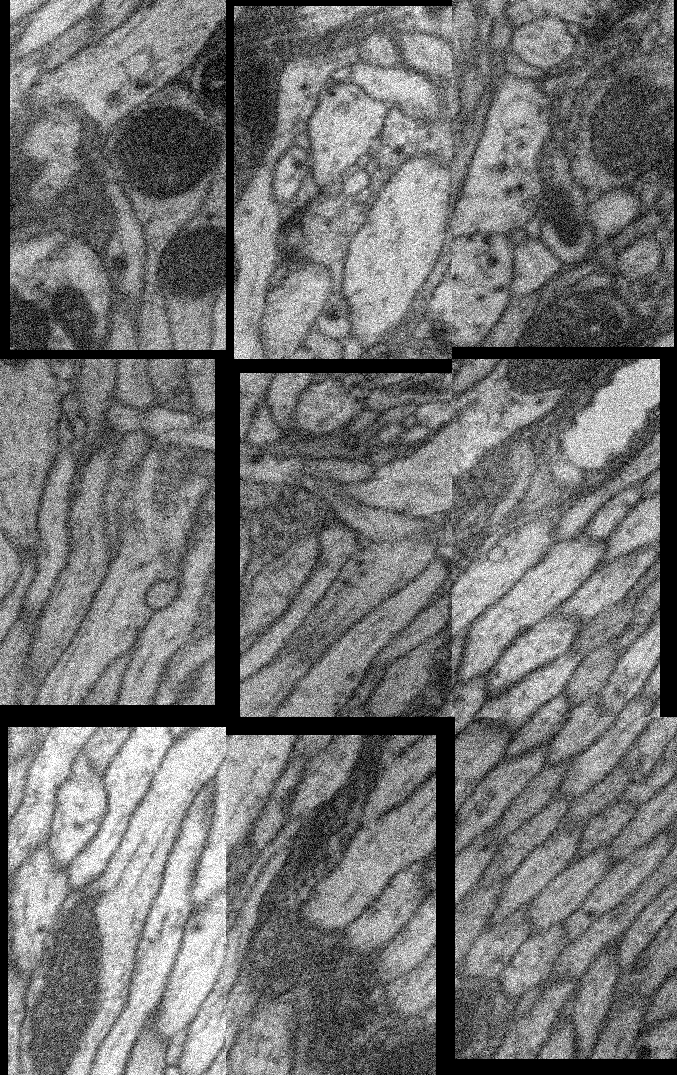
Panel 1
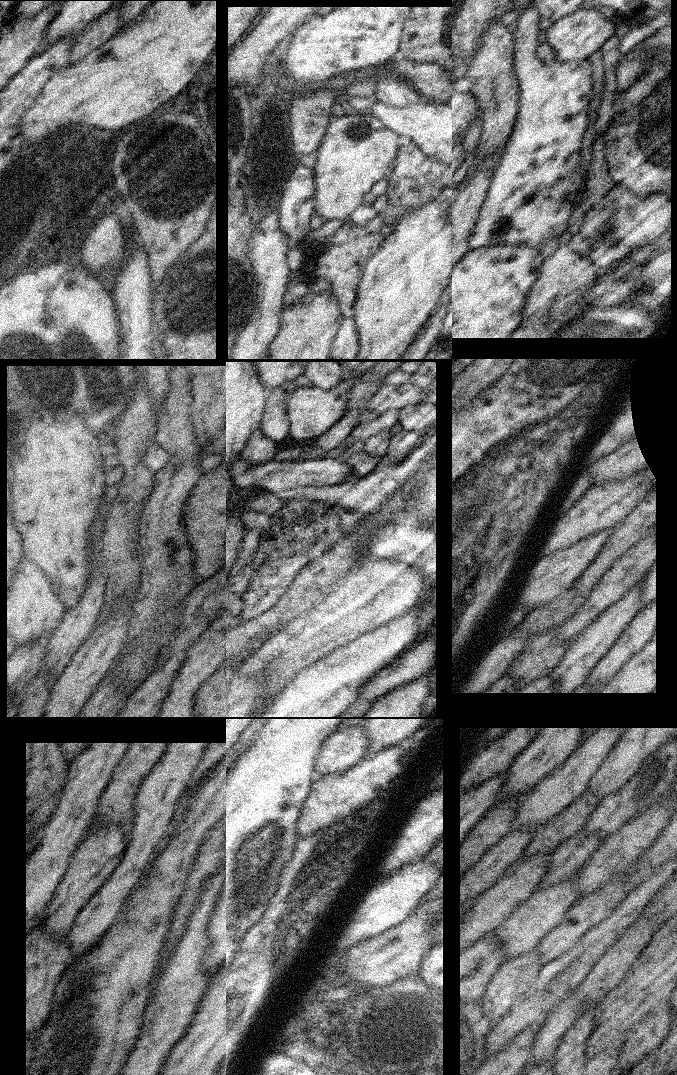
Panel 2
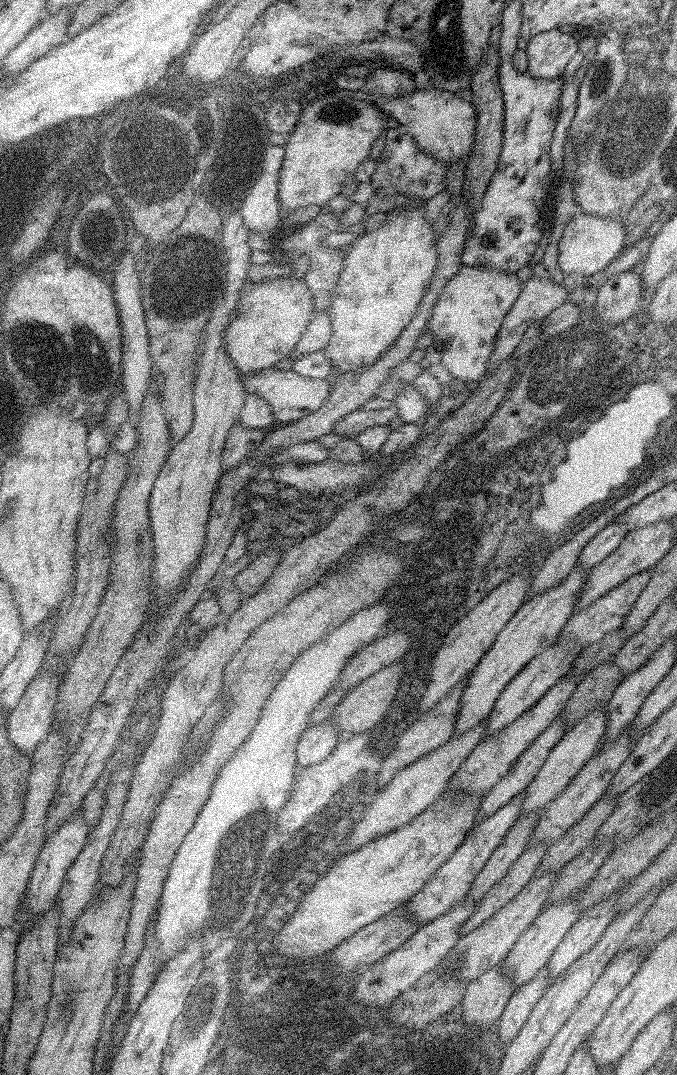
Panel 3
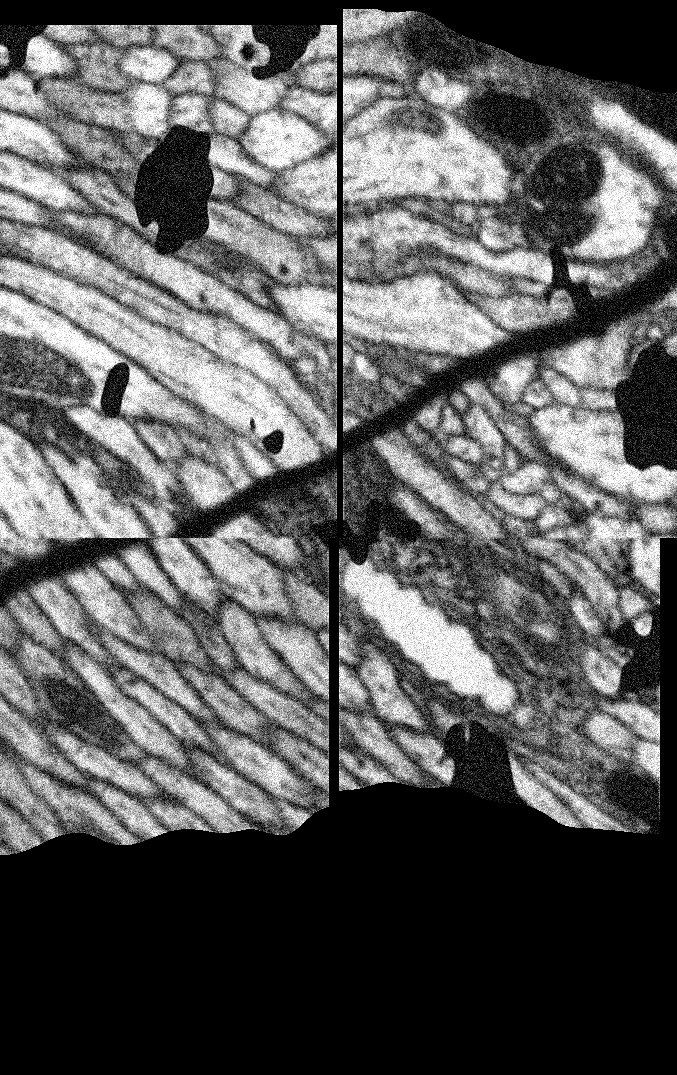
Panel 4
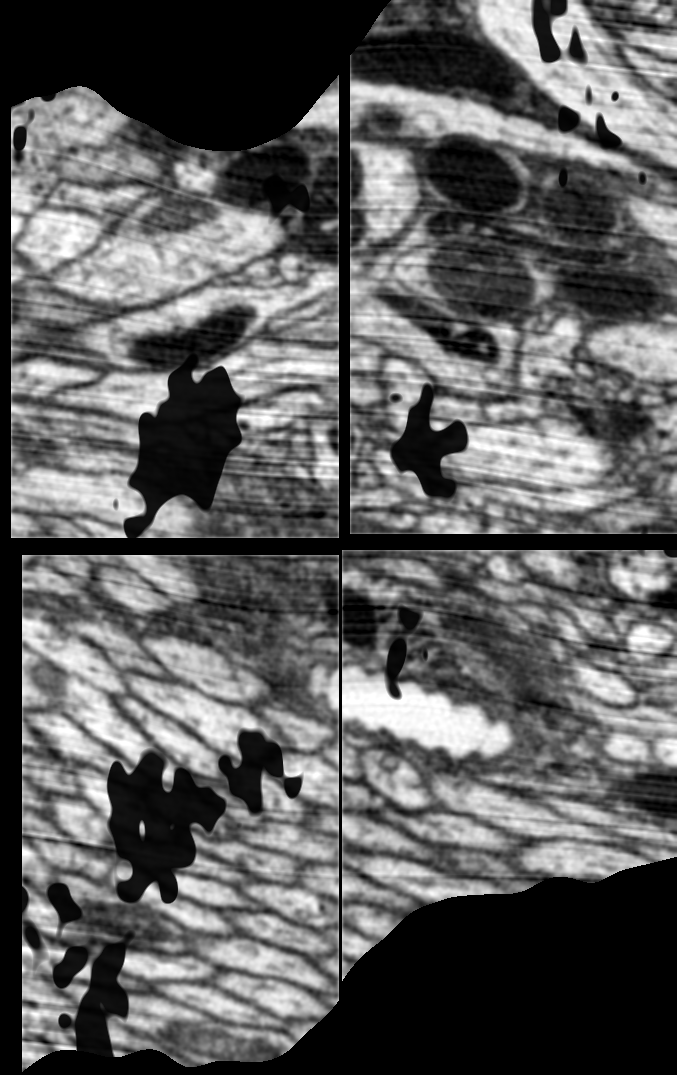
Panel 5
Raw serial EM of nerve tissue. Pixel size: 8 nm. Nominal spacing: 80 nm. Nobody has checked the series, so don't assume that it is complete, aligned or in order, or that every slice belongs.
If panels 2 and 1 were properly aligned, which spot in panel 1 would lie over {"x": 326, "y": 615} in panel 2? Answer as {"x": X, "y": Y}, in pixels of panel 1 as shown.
{"x": 331, "y": 610}

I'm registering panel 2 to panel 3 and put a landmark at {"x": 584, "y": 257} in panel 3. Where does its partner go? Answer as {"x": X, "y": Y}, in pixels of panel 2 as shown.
{"x": 620, "y": 239}

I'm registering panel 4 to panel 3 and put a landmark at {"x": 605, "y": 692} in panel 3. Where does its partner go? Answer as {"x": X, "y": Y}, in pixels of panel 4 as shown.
{"x": 186, "y": 662}

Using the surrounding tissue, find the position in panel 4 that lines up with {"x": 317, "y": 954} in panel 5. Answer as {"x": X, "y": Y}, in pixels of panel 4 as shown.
{"x": 238, "y": 805}

